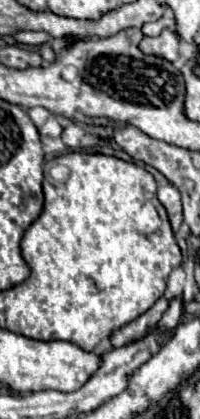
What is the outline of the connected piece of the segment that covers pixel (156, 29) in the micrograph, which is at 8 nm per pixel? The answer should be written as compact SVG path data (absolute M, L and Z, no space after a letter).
M165 16L165 18L159 18L159 20L155 20L155 22L147 22L145 26L143 26L143 34L145 36L157 36L157 34L161 34L161 30L169 24L171 20Z

